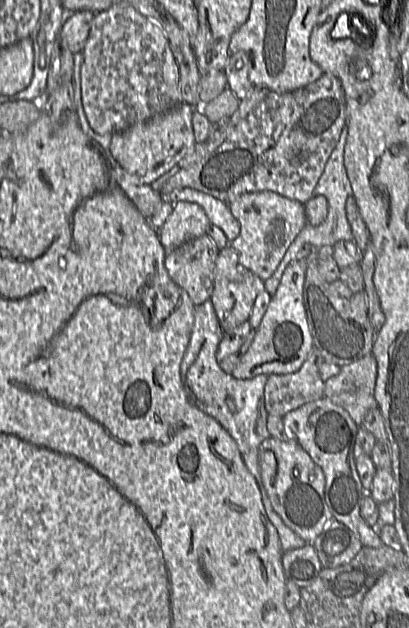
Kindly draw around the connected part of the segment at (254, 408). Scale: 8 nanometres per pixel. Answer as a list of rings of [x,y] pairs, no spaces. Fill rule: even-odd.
[[[210,299],[195,306],[194,325],[181,363],[183,382],[192,403],[204,413],[216,419],[235,440],[246,467],[257,479],[266,514],[278,532],[282,550],[285,552],[301,548],[307,542],[284,524],[281,517],[273,510],[261,483],[259,449],[262,442],[270,437],[267,429],[268,412],[264,403],[264,388],[268,375],[261,374],[252,379],[236,379],[231,374],[225,373],[216,359],[216,353],[223,334],[224,332]]]

